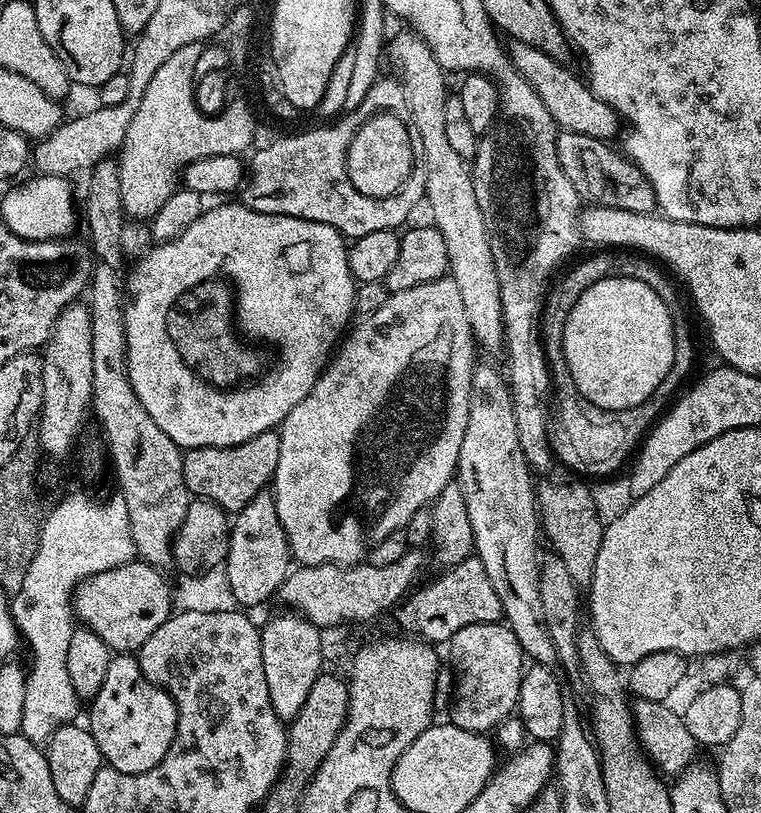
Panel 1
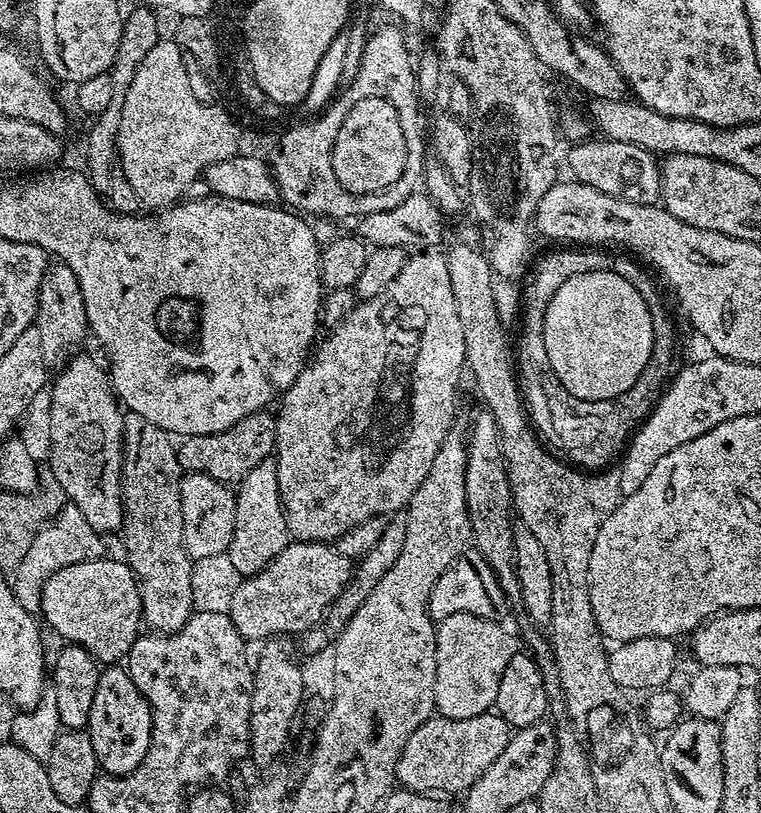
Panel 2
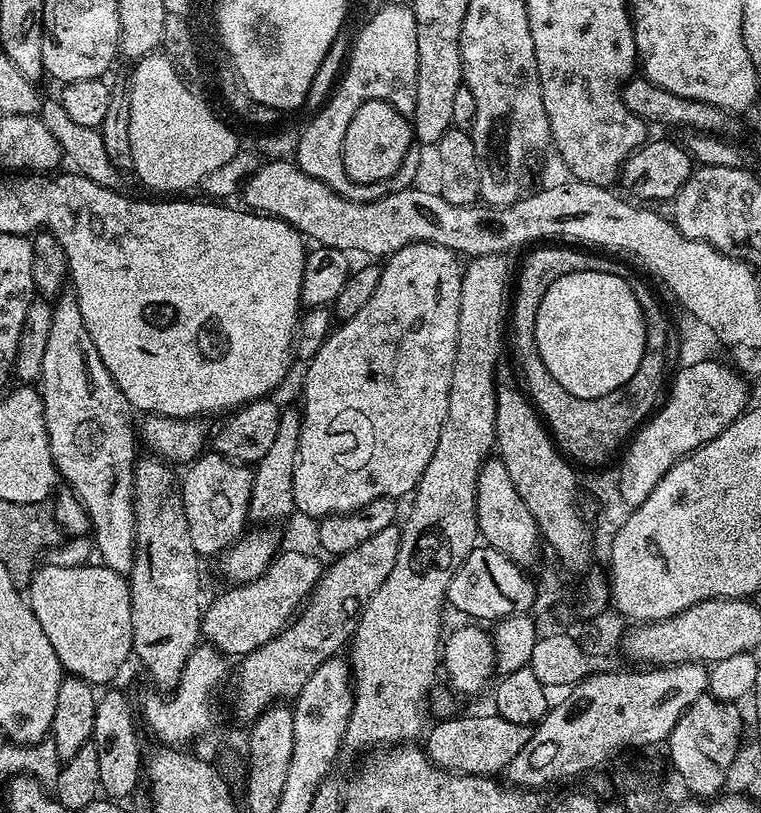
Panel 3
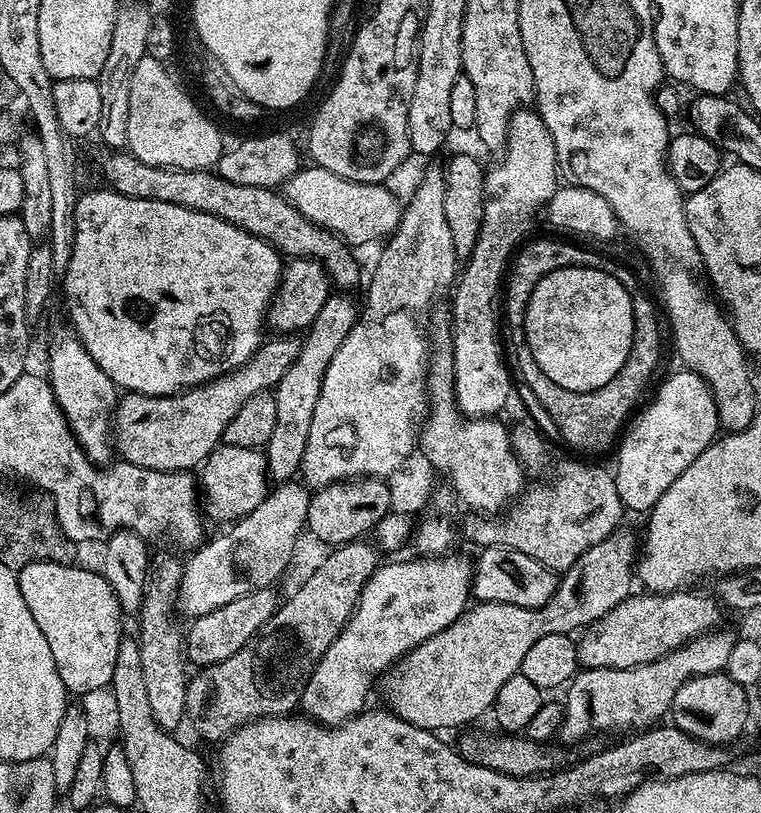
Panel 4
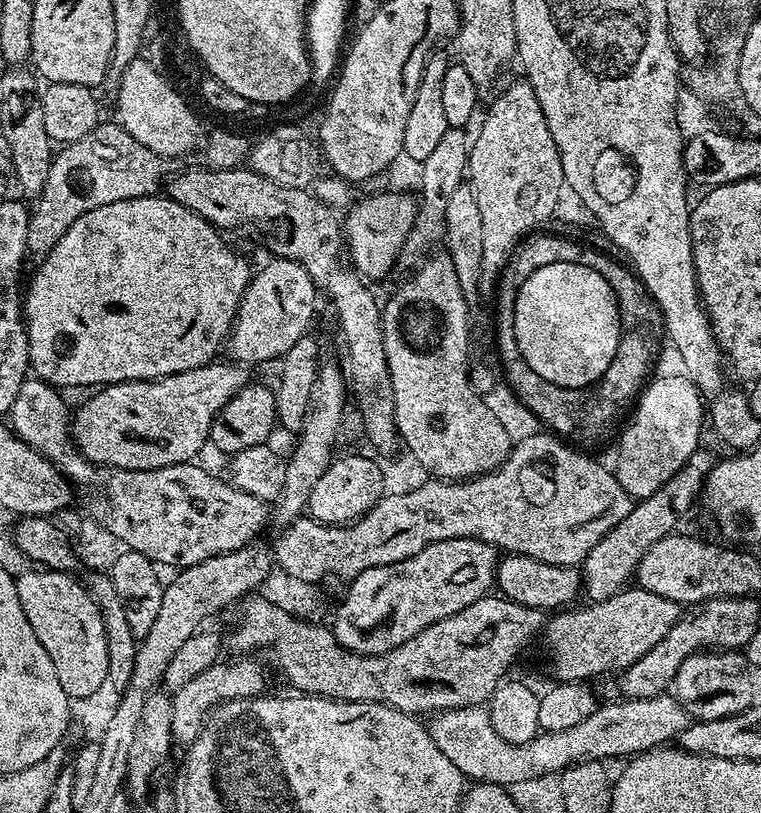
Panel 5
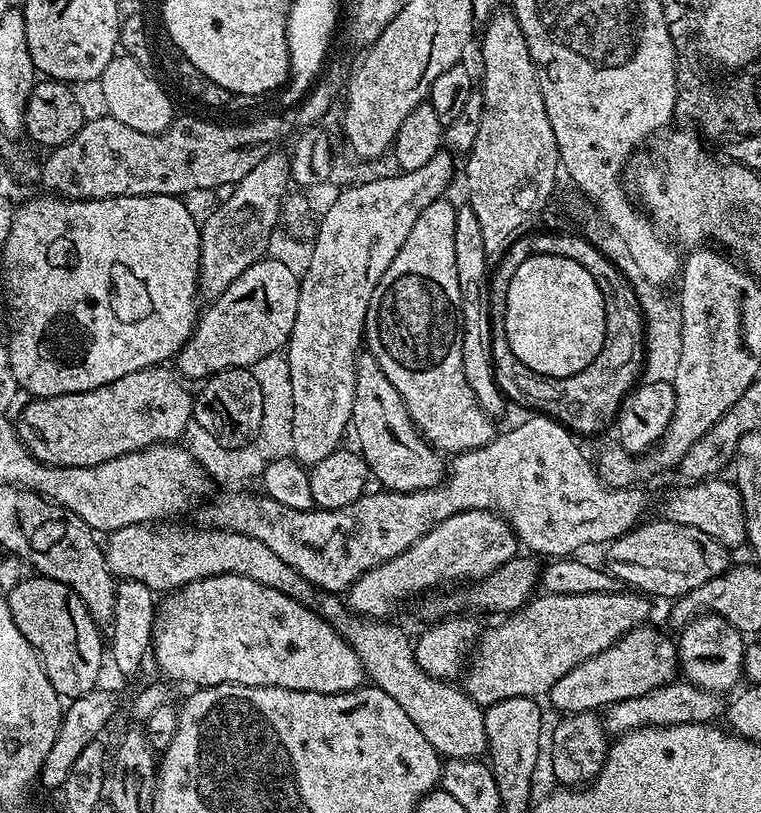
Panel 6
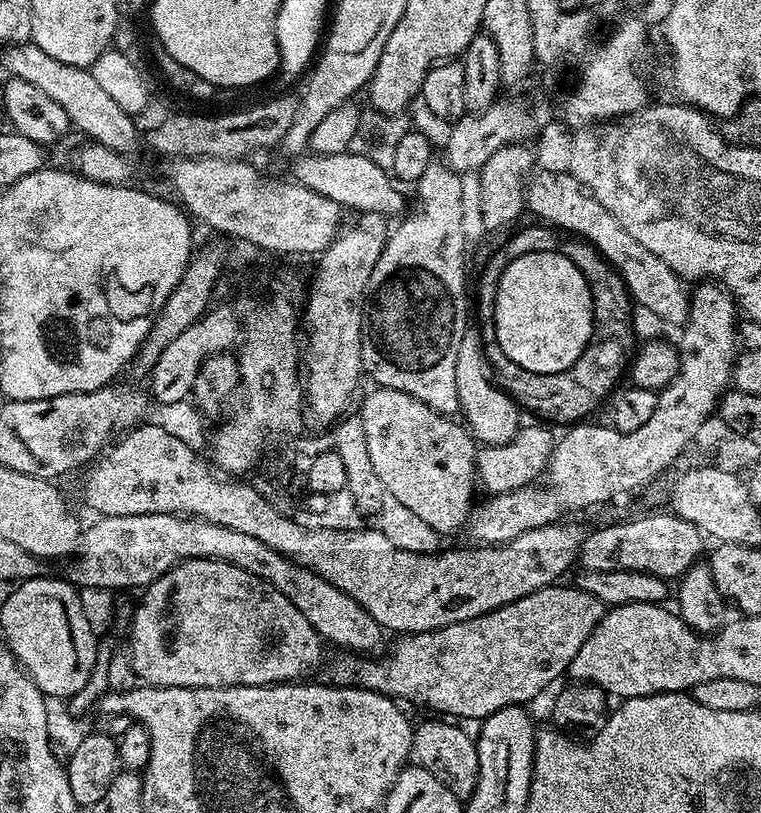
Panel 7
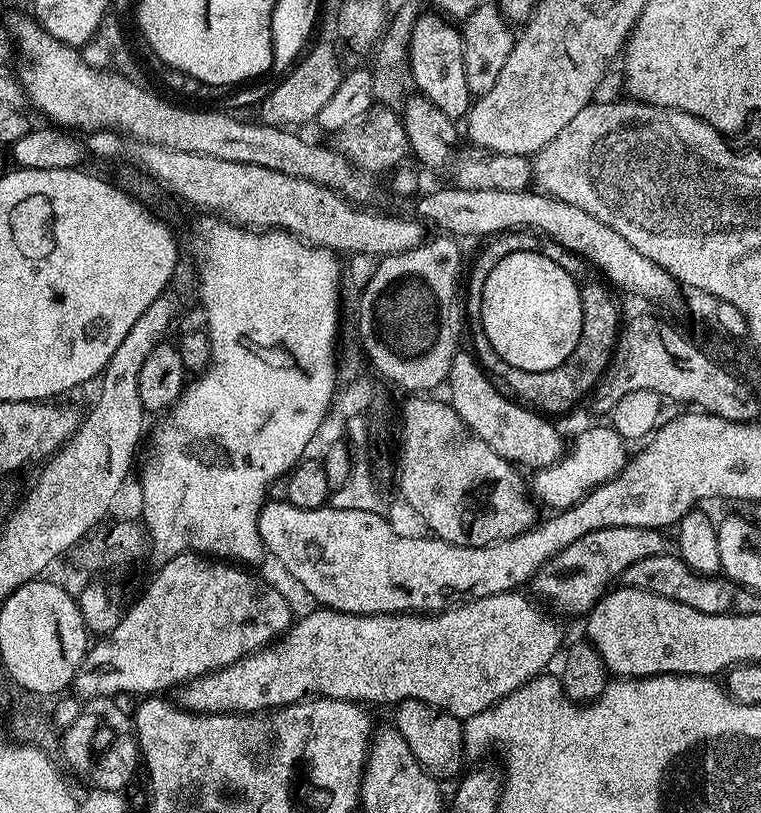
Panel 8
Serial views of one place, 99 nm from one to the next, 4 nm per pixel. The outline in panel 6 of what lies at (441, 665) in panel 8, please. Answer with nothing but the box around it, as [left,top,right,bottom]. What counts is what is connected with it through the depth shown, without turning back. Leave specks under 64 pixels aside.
[462,590,649,706]

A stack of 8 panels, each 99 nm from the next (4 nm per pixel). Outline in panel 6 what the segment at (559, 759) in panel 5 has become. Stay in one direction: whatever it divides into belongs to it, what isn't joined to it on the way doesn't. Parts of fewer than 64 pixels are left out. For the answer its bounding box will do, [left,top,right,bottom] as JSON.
[318,594,726,760]

